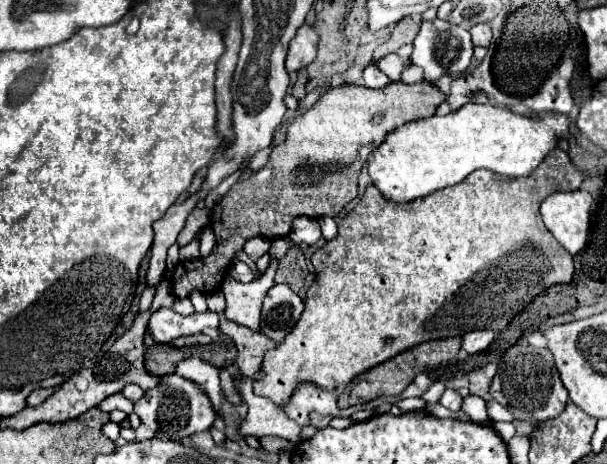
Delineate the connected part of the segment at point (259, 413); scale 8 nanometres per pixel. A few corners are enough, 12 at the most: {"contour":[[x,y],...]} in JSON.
{"contour":[[240,371],[238,392],[248,416],[242,436],[280,436],[300,442],[300,426],[272,400],[256,396]]}

